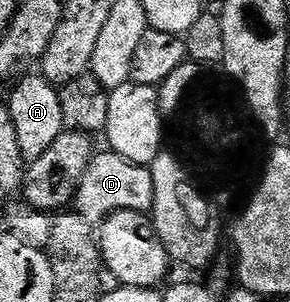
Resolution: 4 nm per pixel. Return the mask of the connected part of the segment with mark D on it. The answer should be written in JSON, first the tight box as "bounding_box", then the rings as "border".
{"bounding_box":[73,150,155,222],"border":[[[104,150],[103,153],[92,155],[91,165],[85,170],[83,180],[79,183],[78,190],[75,191],[73,201],[74,211],[92,222],[102,222],[114,212],[142,212],[150,213],[155,207],[155,183],[150,171],[144,165],[134,164],[125,158],[121,158],[117,153]]]}

